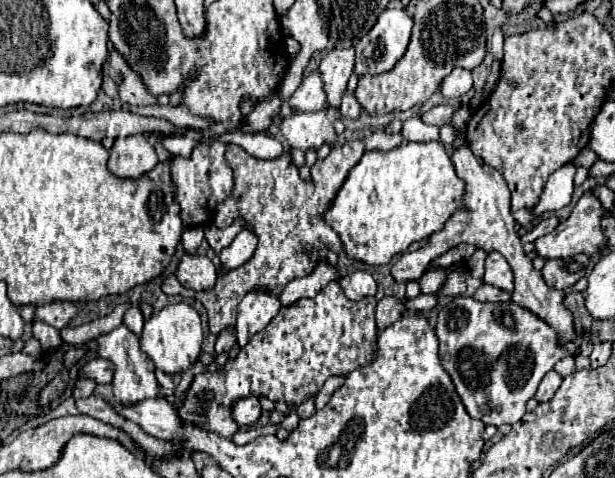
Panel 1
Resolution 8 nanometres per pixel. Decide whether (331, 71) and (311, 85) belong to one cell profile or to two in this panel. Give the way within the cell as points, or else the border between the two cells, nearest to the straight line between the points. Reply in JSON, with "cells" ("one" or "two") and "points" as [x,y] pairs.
{"cells":"two","points":[[317,71],[320,72],[322,82],[324,83],[324,90],[326,91],[326,102],[328,110]]}

